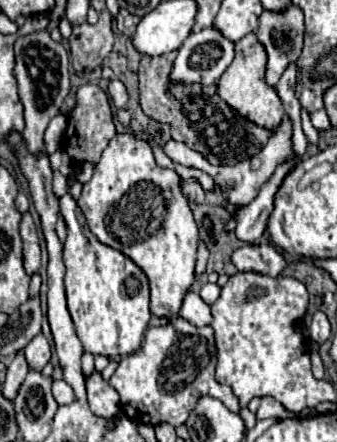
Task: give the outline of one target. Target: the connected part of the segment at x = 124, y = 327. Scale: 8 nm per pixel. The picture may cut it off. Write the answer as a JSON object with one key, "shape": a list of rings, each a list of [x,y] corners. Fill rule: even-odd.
{"shape":[[[65,194],[59,200],[61,214],[67,224],[67,240],[63,246],[63,262],[67,258],[67,304],[75,322],[77,336],[91,354],[103,354],[111,360],[133,354],[143,340],[143,332],[149,324],[149,280],[145,272],[123,252],[113,250],[89,232],[83,222],[83,212],[77,202]]]}

